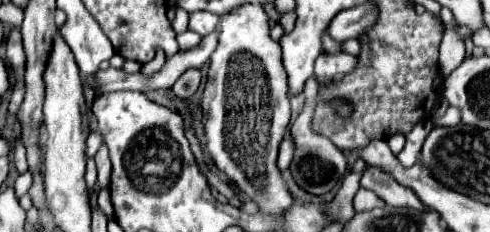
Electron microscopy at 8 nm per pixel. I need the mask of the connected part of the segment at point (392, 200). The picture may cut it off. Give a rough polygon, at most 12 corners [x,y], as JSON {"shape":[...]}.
{"shape":[[367,167],[361,187],[391,207],[425,209],[411,189],[381,169]]}

